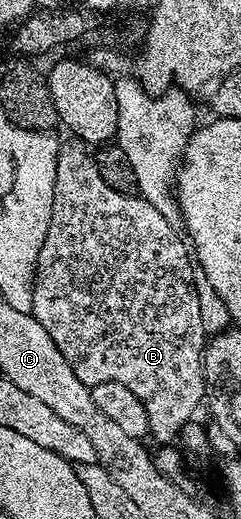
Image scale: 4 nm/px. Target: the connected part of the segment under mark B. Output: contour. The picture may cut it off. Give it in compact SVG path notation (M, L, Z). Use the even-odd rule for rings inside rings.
M71 140L71 143L60 145L59 155L57 156L57 180L55 181L55 191L53 192L53 216L49 224L49 232L45 236L45 244L39 253L39 259L35 265L35 283L33 284L33 304L31 305L31 313L35 315L35 319L41 324L41 328L45 328L45 332L49 332L49 336L53 336L53 344L57 344L57 348L61 352L61 356L65 356L65 360L69 360L69 368L73 368L73 372L77 372L77 380L81 380L86 386L92 387L97 384L105 384L106 382L116 382L117 384L125 384L125 388L129 388L129 392L133 392L133 396L137 396L137 400L141 400L141 404L145 404L145 416L149 416L149 424L147 425L150 437L156 438L156 443L171 444L182 435L183 427L196 417L195 409L204 401L204 379L203 379L203 353L205 347L205 335L201 326L201 304L197 304L197 292L195 291L195 275L196 267L193 265L192 255L189 253L189 246L186 241L174 230L172 219L167 218L161 212L157 212L157 208L153 204L149 204L141 196L135 194L122 194L113 188L109 188L109 184L105 184L105 180L101 180L101 172L97 165L93 154L90 154L88 147L78 140Z

